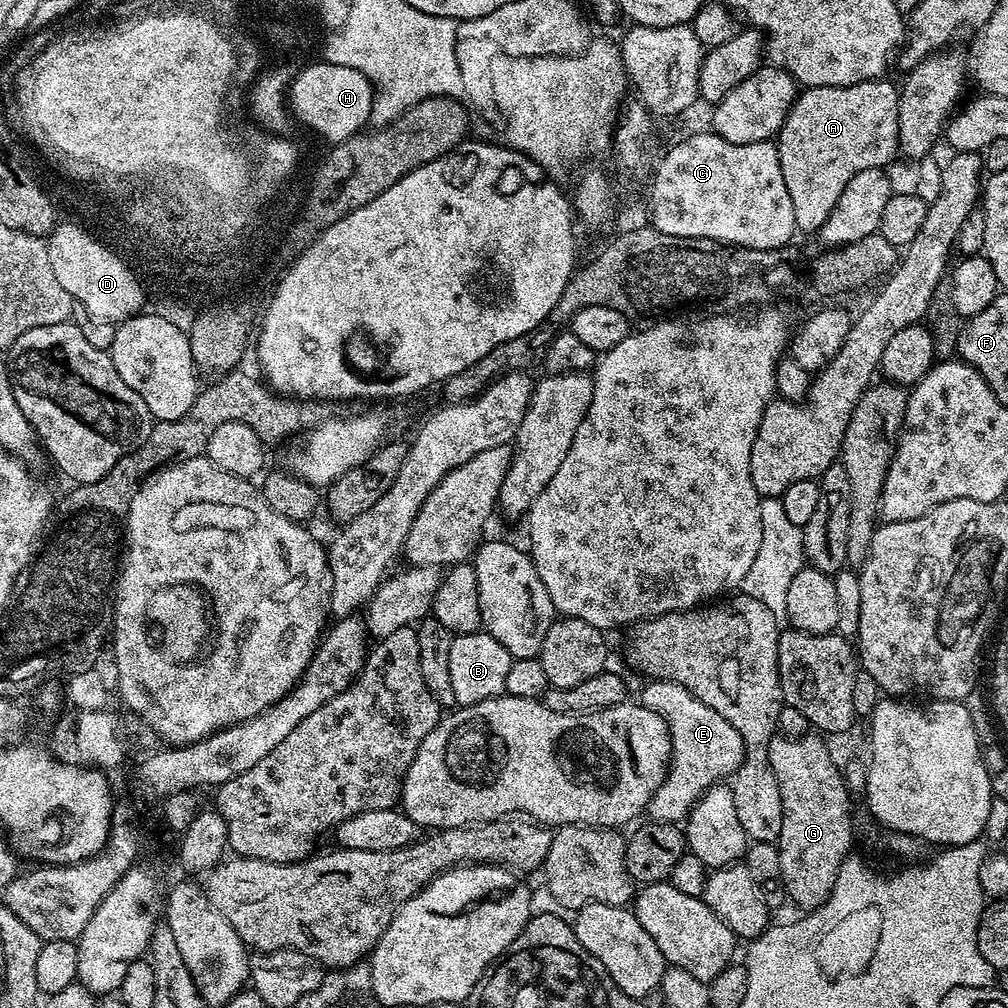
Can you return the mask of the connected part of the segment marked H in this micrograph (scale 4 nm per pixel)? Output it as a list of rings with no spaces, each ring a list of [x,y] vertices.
[[[327,62],[308,64],[297,71],[290,85],[290,108],[295,119],[335,146],[357,135],[371,121],[374,86],[350,66]]]

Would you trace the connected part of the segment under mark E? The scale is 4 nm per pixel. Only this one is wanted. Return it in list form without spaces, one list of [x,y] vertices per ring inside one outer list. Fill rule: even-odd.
[[[652,680],[641,690],[639,703],[654,710],[664,717],[668,724],[668,733],[672,739],[672,755],[668,762],[668,772],[654,796],[650,798],[646,809],[649,821],[657,824],[679,825],[687,820],[689,812],[711,788],[727,781],[733,772],[737,772],[740,763],[745,760],[746,753],[742,734],[718,714],[718,710],[710,710],[706,702],[694,698],[690,690],[681,684],[669,680]]]

